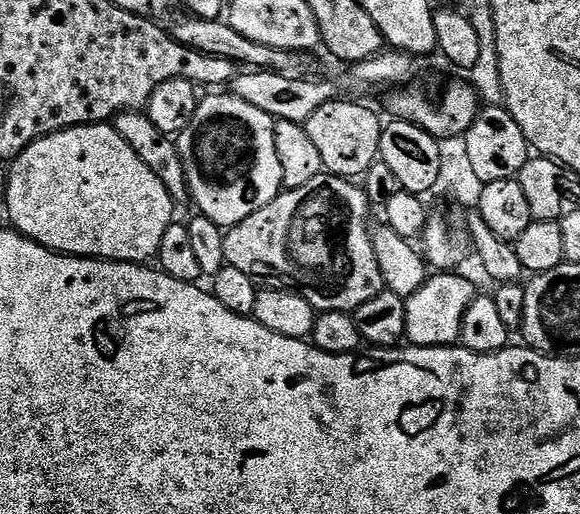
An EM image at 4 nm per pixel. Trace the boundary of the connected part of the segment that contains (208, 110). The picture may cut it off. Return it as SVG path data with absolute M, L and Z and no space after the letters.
M208 93L199 100L192 120L175 136L176 148L182 161L182 169L186 173L188 193L191 202L196 202L195 210L214 221L222 229L227 229L246 221L258 209L270 205L280 196L284 187L282 181L282 165L278 162L278 153L274 149L274 125L276 120L271 115L262 113L262 109L254 109L254 105L246 105L231 93Z

